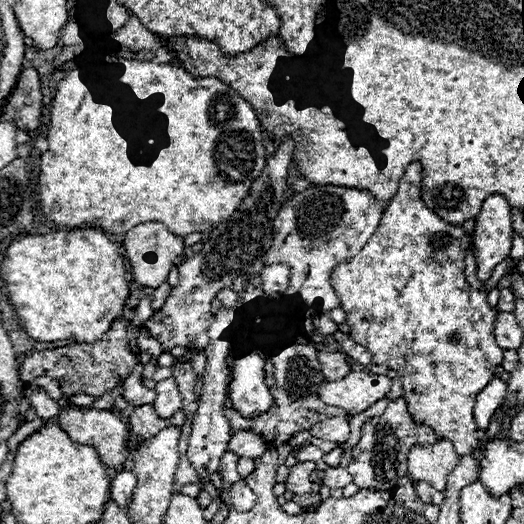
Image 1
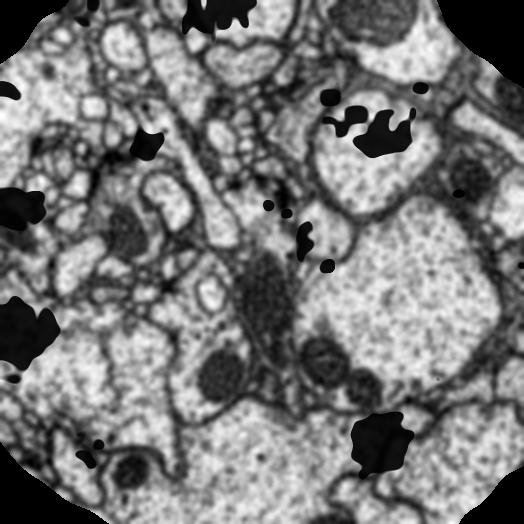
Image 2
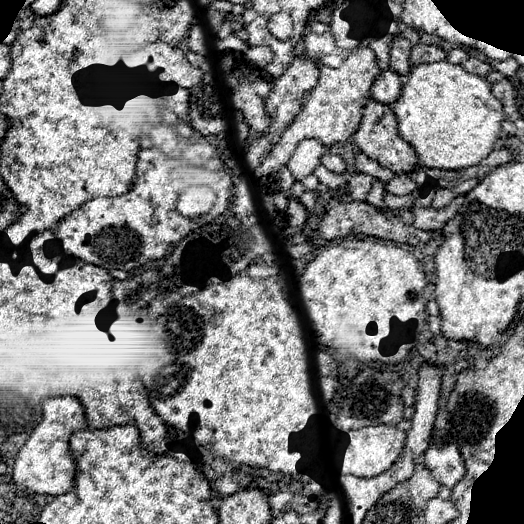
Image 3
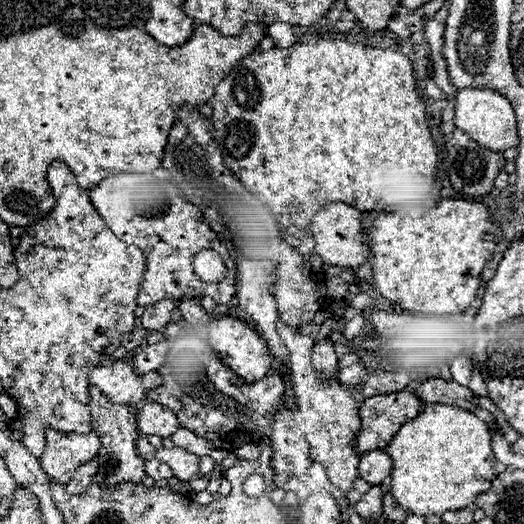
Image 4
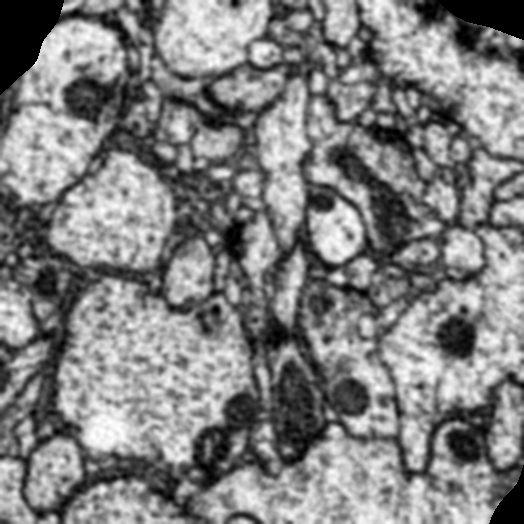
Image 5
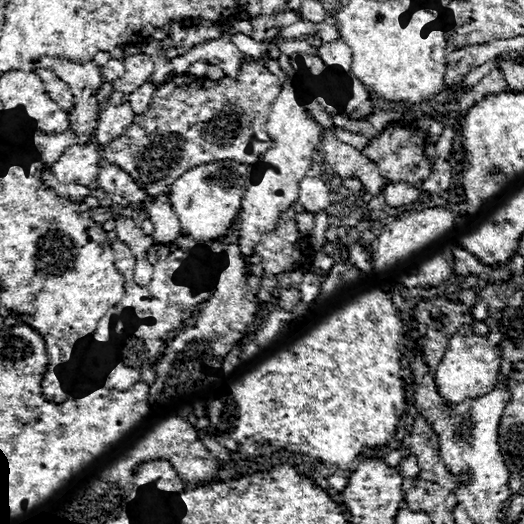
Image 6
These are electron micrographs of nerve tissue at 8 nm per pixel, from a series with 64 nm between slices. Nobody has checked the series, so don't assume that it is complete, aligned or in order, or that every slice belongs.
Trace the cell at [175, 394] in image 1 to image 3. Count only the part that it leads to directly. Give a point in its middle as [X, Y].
[305, 160]

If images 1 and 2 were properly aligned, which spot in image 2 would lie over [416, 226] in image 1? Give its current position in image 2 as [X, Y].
[140, 427]

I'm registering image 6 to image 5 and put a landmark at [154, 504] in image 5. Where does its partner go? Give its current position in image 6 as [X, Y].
[261, 492]

